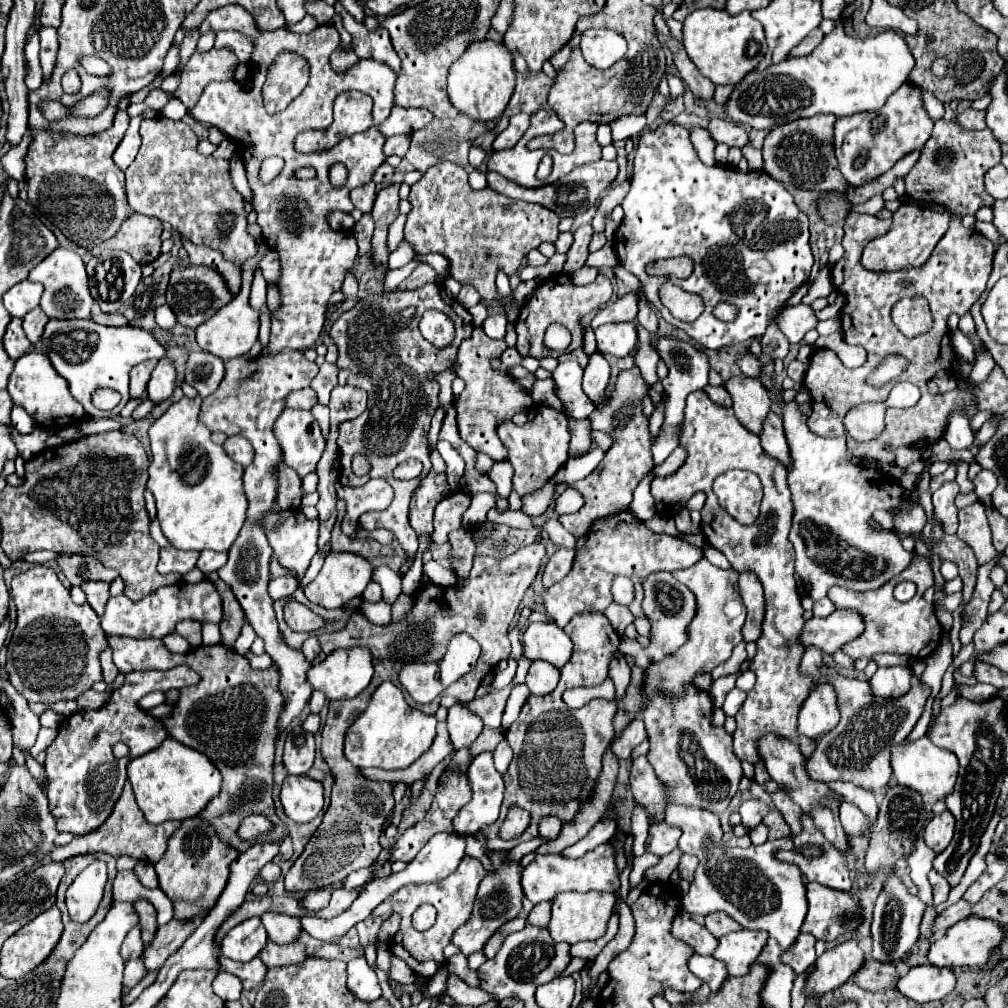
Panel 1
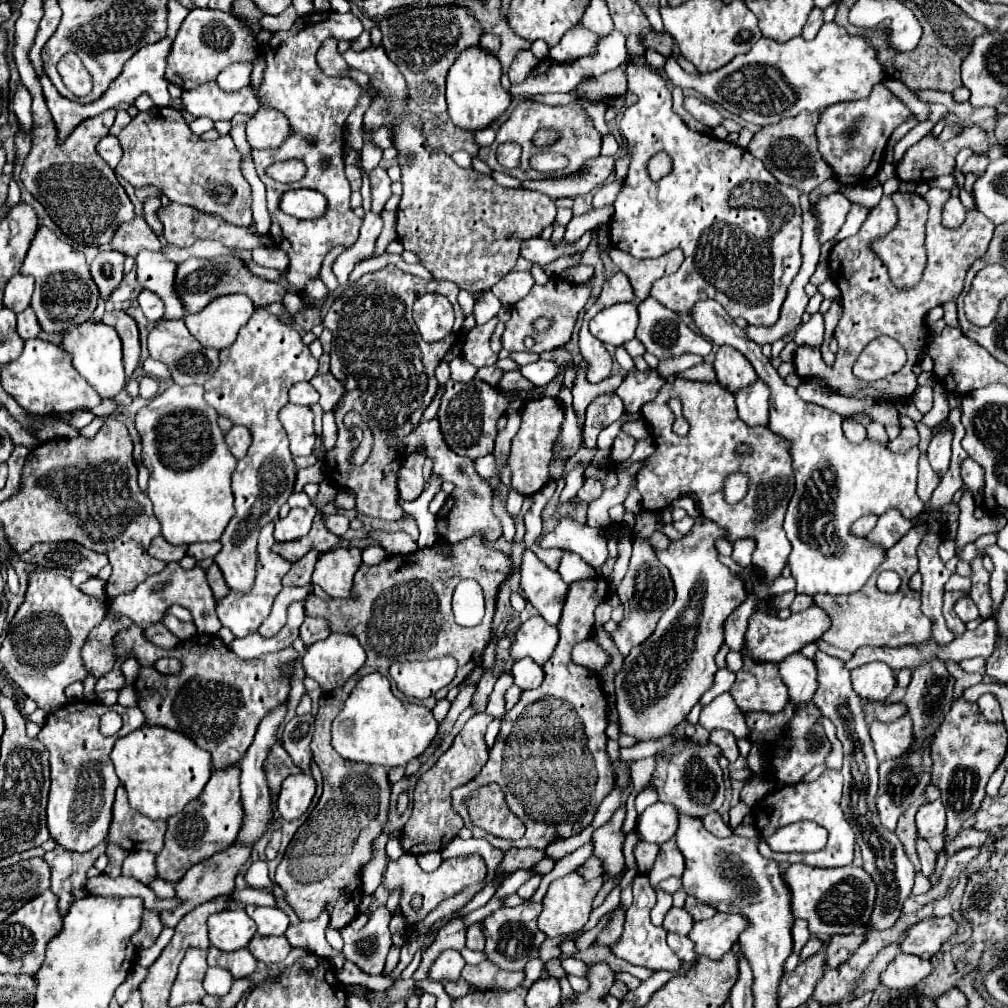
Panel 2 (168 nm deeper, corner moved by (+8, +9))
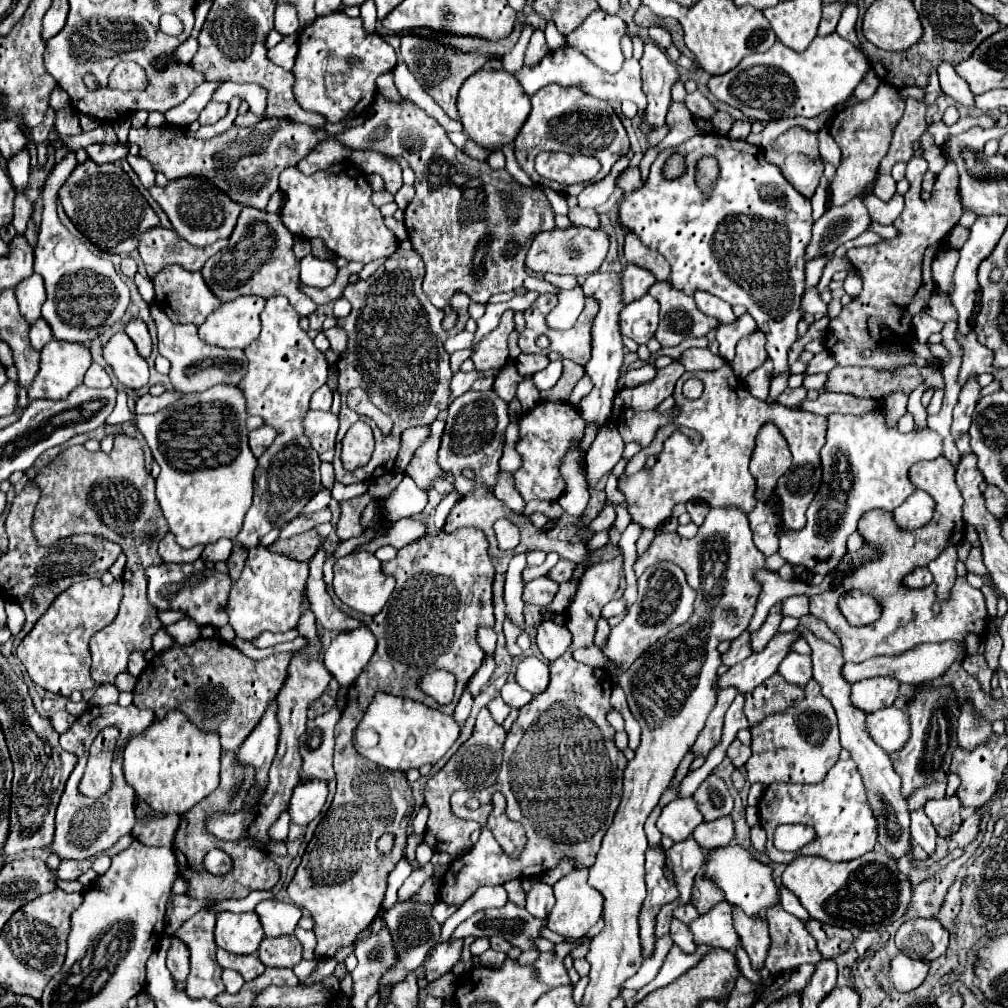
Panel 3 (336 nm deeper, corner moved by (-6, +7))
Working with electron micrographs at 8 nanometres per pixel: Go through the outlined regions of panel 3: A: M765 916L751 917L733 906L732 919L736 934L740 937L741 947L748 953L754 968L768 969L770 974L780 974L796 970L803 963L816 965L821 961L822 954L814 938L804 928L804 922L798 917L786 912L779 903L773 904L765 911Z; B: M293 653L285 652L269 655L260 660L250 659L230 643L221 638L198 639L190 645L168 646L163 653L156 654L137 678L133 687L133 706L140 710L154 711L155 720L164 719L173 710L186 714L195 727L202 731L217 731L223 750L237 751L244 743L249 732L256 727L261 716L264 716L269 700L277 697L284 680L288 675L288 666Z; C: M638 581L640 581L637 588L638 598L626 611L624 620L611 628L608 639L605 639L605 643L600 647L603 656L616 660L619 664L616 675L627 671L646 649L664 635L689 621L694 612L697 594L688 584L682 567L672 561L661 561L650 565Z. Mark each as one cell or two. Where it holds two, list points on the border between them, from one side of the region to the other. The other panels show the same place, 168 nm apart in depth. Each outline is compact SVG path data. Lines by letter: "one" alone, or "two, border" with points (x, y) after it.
A: two, border (766, 915), (770, 942), (764, 956), (764, 966)
B: one
C: one

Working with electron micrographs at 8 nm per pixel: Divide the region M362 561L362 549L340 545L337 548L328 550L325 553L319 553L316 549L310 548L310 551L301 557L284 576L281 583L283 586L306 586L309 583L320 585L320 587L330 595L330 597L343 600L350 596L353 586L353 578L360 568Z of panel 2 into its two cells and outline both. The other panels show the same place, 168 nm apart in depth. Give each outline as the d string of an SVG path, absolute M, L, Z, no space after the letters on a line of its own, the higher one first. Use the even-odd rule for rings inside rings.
M340 545L318 556L310 583L318 586L320 585L330 597L343 600L351 594L353 578L358 568L360 568L360 564L363 564L361 548Z
M310 548L310 551L301 557L284 576L281 583L283 586L306 586L311 582L311 576L318 556L321 555L316 549Z

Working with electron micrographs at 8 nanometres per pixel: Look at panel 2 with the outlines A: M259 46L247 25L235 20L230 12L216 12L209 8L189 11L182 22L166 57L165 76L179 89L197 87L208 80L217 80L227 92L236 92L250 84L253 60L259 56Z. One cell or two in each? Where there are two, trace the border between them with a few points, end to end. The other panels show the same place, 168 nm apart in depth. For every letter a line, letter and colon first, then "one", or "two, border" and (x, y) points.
A: two, border (252, 62), (249, 60), (231, 62), (217, 76), (217, 79)

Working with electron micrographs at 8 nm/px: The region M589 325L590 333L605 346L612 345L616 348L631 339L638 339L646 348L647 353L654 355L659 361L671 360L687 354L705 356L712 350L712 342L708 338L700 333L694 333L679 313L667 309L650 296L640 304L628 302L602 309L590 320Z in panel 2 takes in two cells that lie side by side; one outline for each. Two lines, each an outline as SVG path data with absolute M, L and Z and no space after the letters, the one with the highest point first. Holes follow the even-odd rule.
M650 296L637 304L637 308L639 320L635 339L644 345L647 353L657 357L659 361L671 360L674 357L686 356L687 354L705 356L711 353L712 342L700 333L694 333L679 313L667 309Z
M628 302L602 309L590 320L589 331L606 345L618 347L635 339L639 314L637 304Z

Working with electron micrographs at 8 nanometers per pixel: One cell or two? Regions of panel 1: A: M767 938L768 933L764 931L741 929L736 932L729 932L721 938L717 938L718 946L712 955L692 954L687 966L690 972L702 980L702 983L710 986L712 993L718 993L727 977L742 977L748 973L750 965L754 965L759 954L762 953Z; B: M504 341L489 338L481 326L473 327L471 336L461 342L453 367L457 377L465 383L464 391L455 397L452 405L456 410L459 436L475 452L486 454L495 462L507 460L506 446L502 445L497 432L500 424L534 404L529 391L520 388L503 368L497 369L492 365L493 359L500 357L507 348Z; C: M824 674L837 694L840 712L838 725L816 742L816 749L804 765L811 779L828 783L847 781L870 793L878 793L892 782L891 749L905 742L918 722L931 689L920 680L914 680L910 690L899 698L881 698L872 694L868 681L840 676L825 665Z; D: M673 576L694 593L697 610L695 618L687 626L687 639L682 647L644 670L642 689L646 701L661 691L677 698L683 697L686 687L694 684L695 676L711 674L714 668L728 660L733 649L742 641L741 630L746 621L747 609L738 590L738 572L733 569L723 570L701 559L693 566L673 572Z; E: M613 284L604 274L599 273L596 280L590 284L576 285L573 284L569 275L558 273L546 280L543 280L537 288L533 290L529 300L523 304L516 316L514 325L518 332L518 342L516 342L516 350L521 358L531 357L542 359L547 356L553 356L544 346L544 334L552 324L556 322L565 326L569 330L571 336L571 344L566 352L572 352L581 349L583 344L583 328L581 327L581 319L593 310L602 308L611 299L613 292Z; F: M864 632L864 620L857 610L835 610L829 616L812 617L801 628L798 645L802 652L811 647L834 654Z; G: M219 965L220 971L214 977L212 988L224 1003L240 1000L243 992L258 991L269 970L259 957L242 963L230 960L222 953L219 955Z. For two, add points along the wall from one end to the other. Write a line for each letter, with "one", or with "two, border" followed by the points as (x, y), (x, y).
A: two, border (711, 956), (717, 958), (722, 963), (729, 976)
B: one
C: one
D: one
E: one
F: one
G: two, border (220, 971), (232, 973), (239, 980), (244, 991)

